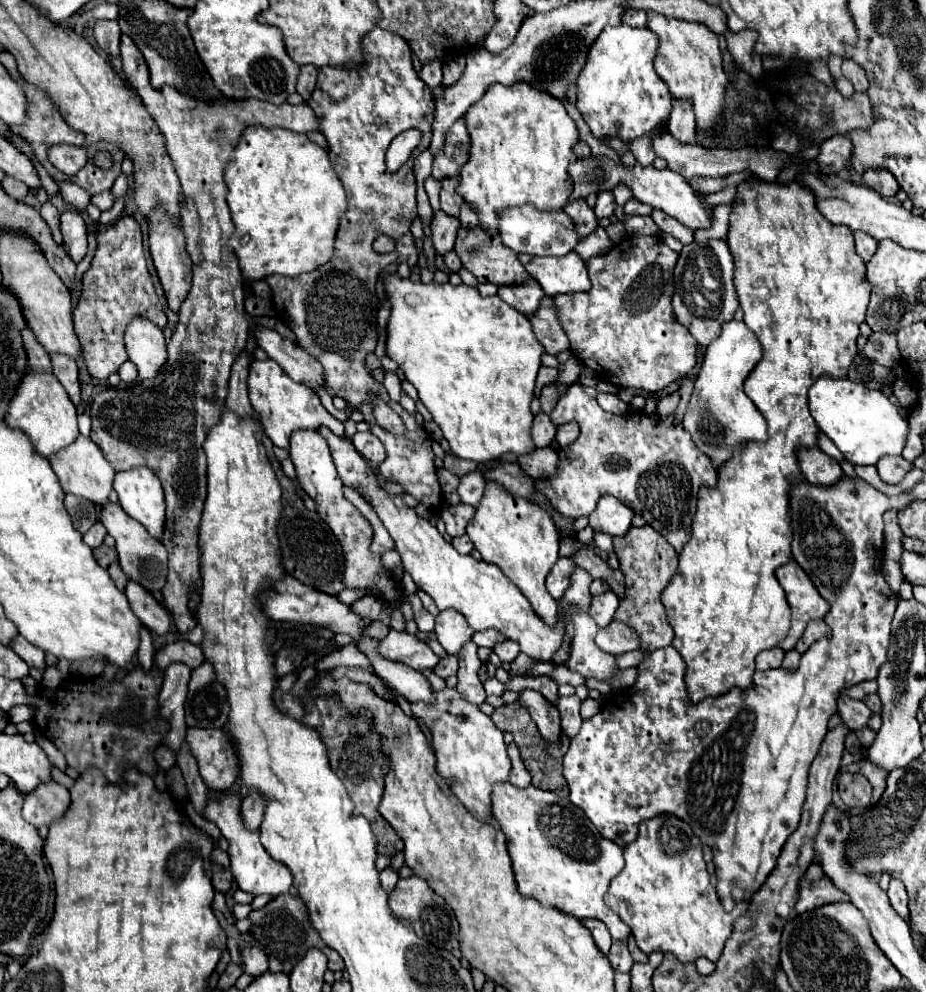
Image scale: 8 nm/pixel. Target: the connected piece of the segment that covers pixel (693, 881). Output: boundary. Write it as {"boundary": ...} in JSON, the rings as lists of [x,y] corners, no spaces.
{"boundary":[[[659,815],[655,819],[643,821],[639,827],[639,837],[625,847],[625,867],[611,881],[607,889],[605,903],[631,927],[631,933],[637,939],[637,945],[643,953],[673,953],[681,963],[693,963],[699,957],[707,957],[709,961],[717,961],[725,941],[733,931],[733,921],[741,917],[749,903],[743,901],[743,893],[735,893],[735,909],[723,911],[721,901],[717,897],[715,887],[709,881],[709,873],[705,869],[701,841],[693,835],[691,827],[673,815]]]}

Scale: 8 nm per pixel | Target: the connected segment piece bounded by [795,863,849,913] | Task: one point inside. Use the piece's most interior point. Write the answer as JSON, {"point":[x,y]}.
{"point":[815,890]}

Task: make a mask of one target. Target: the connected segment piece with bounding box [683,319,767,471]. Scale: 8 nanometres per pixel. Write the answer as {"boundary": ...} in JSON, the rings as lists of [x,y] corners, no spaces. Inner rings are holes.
{"boundary":[[[735,319],[723,325],[723,333],[711,343],[711,347],[705,349],[705,361],[683,417],[683,429],[691,433],[699,451],[711,459],[717,471],[733,457],[735,447],[767,437],[767,423],[763,415],[759,415],[757,407],[743,393],[743,381],[759,363],[761,355],[763,351],[757,337],[743,321]]]}

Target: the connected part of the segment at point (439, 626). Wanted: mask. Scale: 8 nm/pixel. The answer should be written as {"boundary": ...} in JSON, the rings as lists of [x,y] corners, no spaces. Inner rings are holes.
{"boundary":[[[447,609],[435,617],[435,633],[447,653],[459,653],[461,645],[471,641],[473,629],[459,611]]]}

